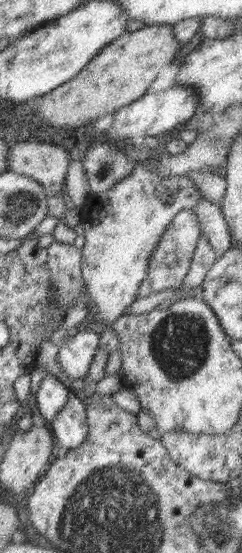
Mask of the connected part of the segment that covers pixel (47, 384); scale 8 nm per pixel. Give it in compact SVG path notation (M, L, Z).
M52 375L44 377L39 388L36 391L36 403L38 403L41 415L49 423L58 415L61 407L64 407L70 390L58 378Z

